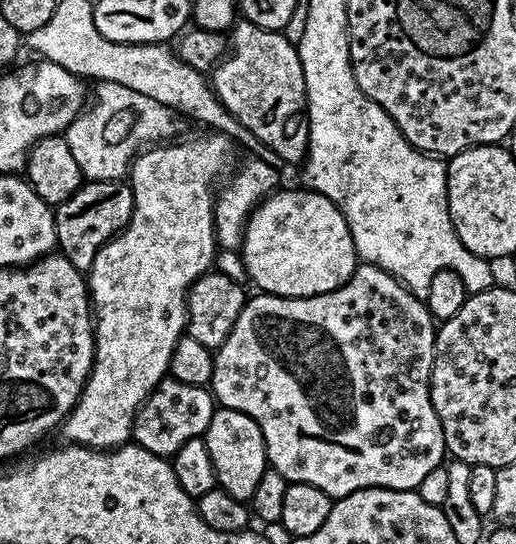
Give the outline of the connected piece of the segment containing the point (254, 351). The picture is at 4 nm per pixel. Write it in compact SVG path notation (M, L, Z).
M359 262L355 267L352 277L340 289L329 291L323 295L313 295L312 297L304 297L303 299L286 299L283 295L268 295L258 293L247 298L246 303L240 309L240 317L236 317L236 325L232 325L232 333L228 333L228 337L224 341L224 345L220 345L213 352L214 368L208 384L209 390L212 392L215 400L221 406L228 409L236 409L240 413L244 413L248 417L252 417L256 421L256 425L260 425L260 433L264 437L264 445L266 446L266 461L273 470L276 470L285 477L287 484L291 483L307 483L308 485L316 485L316 489L324 489L324 493L328 493L334 499L343 499L348 493L359 491L360 489L368 489L369 487L387 487L393 491L413 491L420 485L420 481L424 481L424 477L428 477L428 473L432 473L432 469L443 466L444 460L447 458L448 452L446 442L444 441L444 429L440 429L440 417L436 417L436 409L432 405L432 397L430 396L430 370L434 364L434 336L436 334L436 320L430 314L430 310L426 308L425 302L418 299L414 294L406 288L396 277L392 277L384 269L380 269L371 263Z

